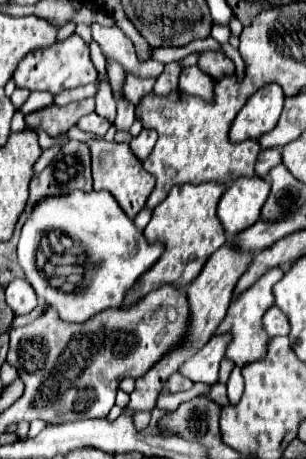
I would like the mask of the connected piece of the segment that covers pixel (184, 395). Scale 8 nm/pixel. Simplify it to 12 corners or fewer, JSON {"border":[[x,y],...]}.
{"border":[[196,383],[192,389],[172,394],[164,390],[156,406],[163,411],[174,411],[181,403],[201,393],[210,385]]}

